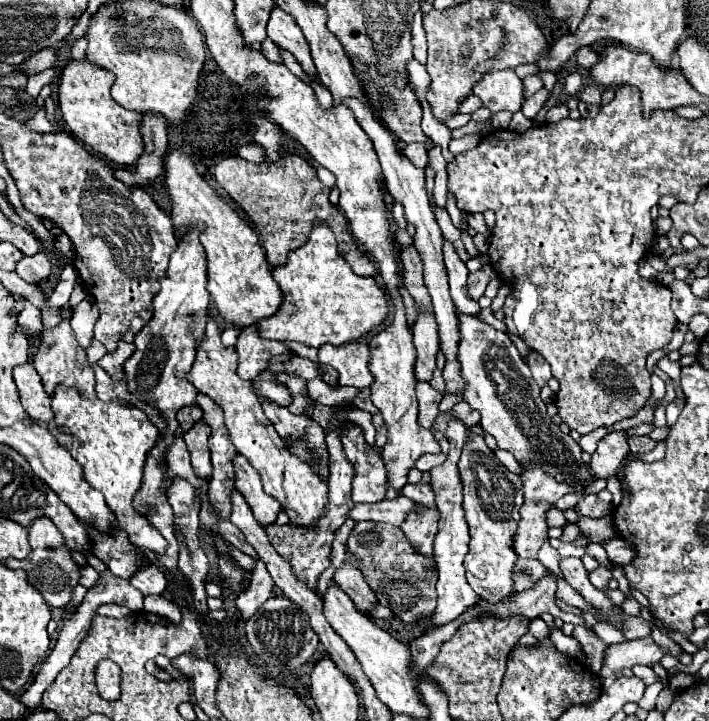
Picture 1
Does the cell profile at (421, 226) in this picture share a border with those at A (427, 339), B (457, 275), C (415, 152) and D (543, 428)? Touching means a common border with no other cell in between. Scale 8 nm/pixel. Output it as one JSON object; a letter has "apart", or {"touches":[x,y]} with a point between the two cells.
{"A":{"touches":[437,330]},"B":{"touches":[447,277]},"C":{"touches":[413,163]},"D":{"touches":[456,352]}}

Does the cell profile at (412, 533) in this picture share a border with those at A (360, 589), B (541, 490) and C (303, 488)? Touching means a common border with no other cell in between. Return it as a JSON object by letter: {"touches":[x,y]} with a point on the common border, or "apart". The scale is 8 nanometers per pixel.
{"A":"apart","B":"apart","C":"apart"}

